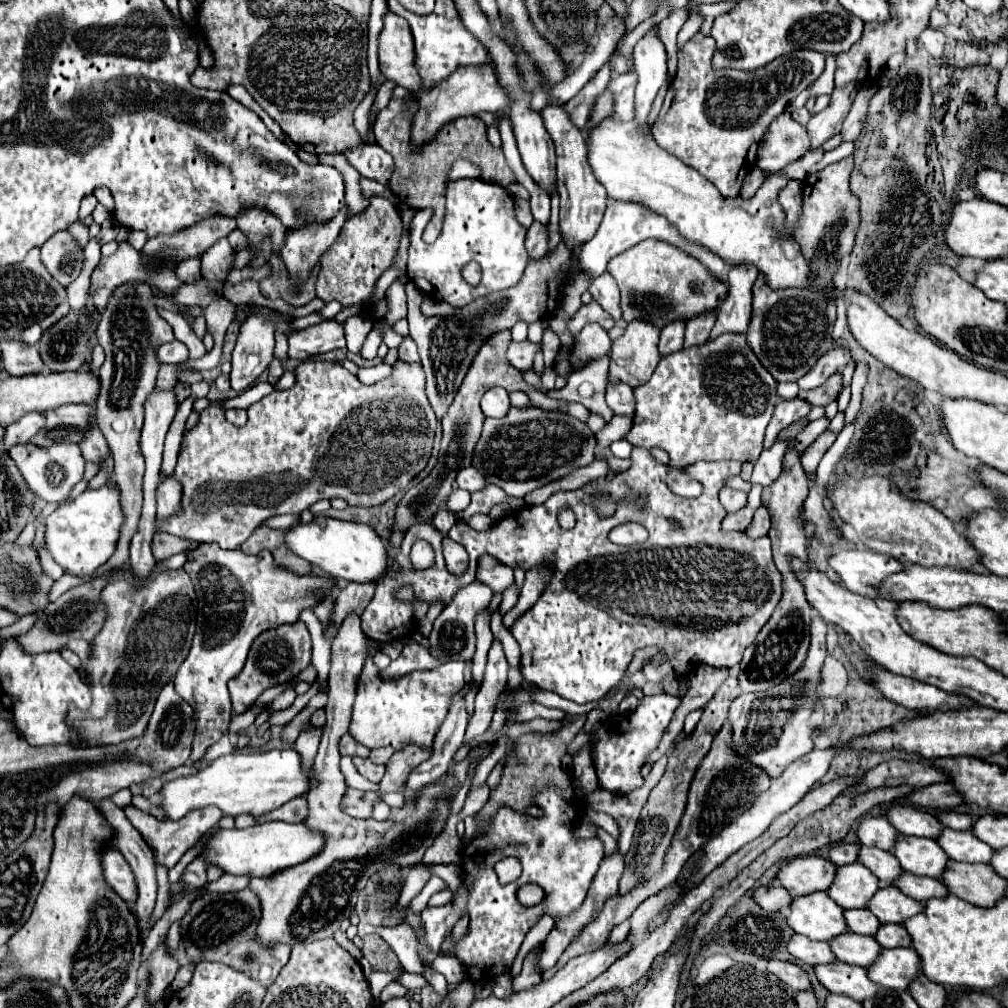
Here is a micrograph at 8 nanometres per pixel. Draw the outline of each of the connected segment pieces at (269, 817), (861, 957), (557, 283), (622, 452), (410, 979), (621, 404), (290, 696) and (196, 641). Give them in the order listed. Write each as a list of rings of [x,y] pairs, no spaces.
[[[289,801],[285,803],[283,807],[271,811],[271,813],[265,813],[261,817],[257,817],[257,823],[265,823],[265,821],[291,821],[291,823],[299,823],[299,821],[305,821],[307,817],[307,809],[303,805],[303,811],[295,809],[295,801]]]
[[[841,933],[829,941],[831,951],[837,961],[845,961],[849,965],[867,967],[877,959],[881,947],[877,947],[873,937],[857,935],[857,933]]]
[[[559,243],[555,253],[545,255],[541,261],[527,265],[517,285],[505,291],[495,291],[491,295],[473,299],[471,303],[467,303],[465,307],[461,307],[451,315],[425,317],[419,309],[419,303],[423,301],[421,291],[413,283],[407,283],[409,335],[415,341],[417,351],[421,355],[421,363],[427,375],[427,397],[431,401],[437,419],[443,419],[449,403],[453,403],[453,395],[457,393],[457,387],[463,383],[467,369],[471,367],[481,345],[491,335],[511,329],[517,321],[533,323],[553,315],[557,305],[563,301],[563,289],[565,289],[565,275],[559,273],[559,267],[565,261],[569,261],[569,257],[571,251],[565,247],[565,243]]]
[[[615,441],[613,445],[611,445],[611,451],[613,451],[613,455],[615,457],[621,457],[621,459],[627,459],[629,455],[631,455],[631,449],[633,449],[633,445],[631,443],[627,443],[627,441]]]
[[[406,971],[400,975],[398,982],[411,990],[420,990],[428,983],[422,975],[408,973]]]
[[[607,383],[607,405],[615,411],[615,415],[633,417],[635,415],[633,389],[625,387],[625,383],[619,383],[617,387]]]
[[[287,687],[275,701],[273,701],[273,705],[271,705],[271,711],[279,711],[279,709],[287,709],[291,703],[293,703],[293,699],[295,699],[297,695],[295,695],[295,691],[291,689],[291,687]]]
[[[205,543],[199,549],[189,553],[189,561],[185,565],[185,571],[191,575],[191,581],[195,585],[197,593],[197,631],[193,637],[191,651],[183,665],[179,667],[175,675],[175,691],[187,699],[187,703],[195,709],[196,730],[192,743],[190,760],[193,763],[201,761],[205,757],[205,751],[221,739],[225,729],[229,727],[231,719],[231,699],[227,691],[227,681],[245,665],[247,653],[253,645],[253,641],[269,629],[277,629],[285,623],[293,625],[297,623],[301,611],[317,607],[325,597],[329,597],[335,589],[333,579],[329,575],[297,575],[293,571],[283,569],[275,563],[271,551],[261,551],[257,555],[247,555],[241,549],[235,551],[223,551],[217,543]]]

